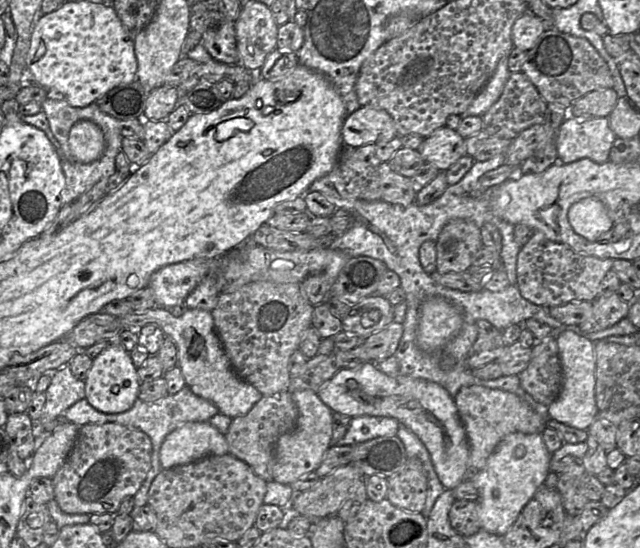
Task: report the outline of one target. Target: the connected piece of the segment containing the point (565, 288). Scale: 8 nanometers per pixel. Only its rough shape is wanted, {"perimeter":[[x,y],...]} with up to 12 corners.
{"perimeter":[[536,231],[516,286],[546,308],[592,302],[613,259]]}

